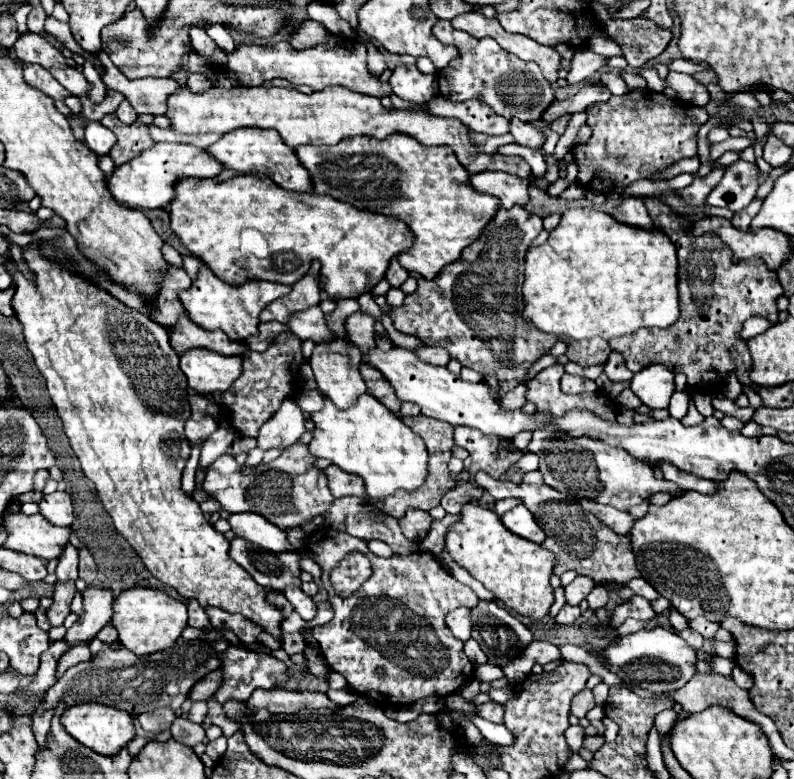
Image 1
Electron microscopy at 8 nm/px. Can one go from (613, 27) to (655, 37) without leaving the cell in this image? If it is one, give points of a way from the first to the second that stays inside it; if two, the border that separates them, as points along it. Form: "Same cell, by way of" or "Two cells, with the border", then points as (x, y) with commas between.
Same cell, by way of (632, 33)

